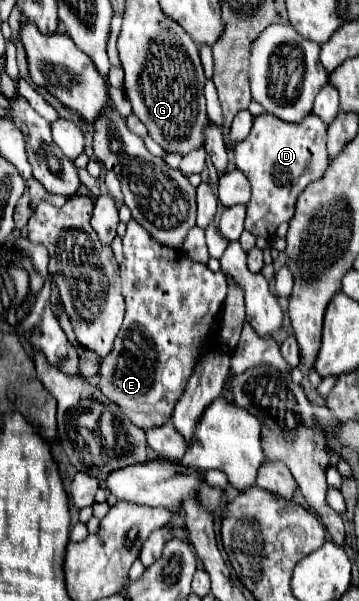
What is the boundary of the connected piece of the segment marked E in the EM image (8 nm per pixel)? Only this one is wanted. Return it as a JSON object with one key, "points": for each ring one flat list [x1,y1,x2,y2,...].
{"points":[[137,221,127,223,127,233,123,237,123,263,121,263,121,285,125,297,125,319,121,331,115,339,111,353,101,361,101,391,103,395,117,403,125,417,137,427,161,425,165,417,171,417,175,401,181,397,185,383,203,353,203,339,217,337,217,315,227,295,227,285,223,271,213,273,207,265,187,259,181,251,157,243]]}

